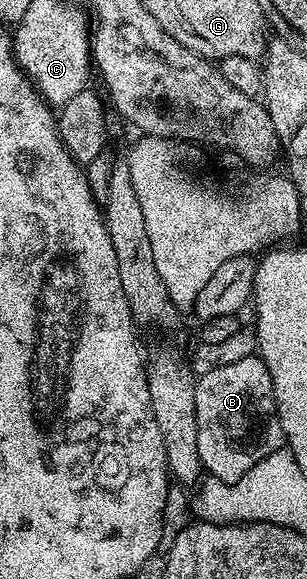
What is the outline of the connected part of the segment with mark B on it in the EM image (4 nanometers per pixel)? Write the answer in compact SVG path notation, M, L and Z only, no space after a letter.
M258 354L241 357L233 365L221 365L221 369L209 369L209 373L198 376L195 384L197 405L197 453L201 453L201 465L207 475L217 477L226 483L236 483L269 453L284 446L285 440L279 414L275 408L273 381L269 369Z

